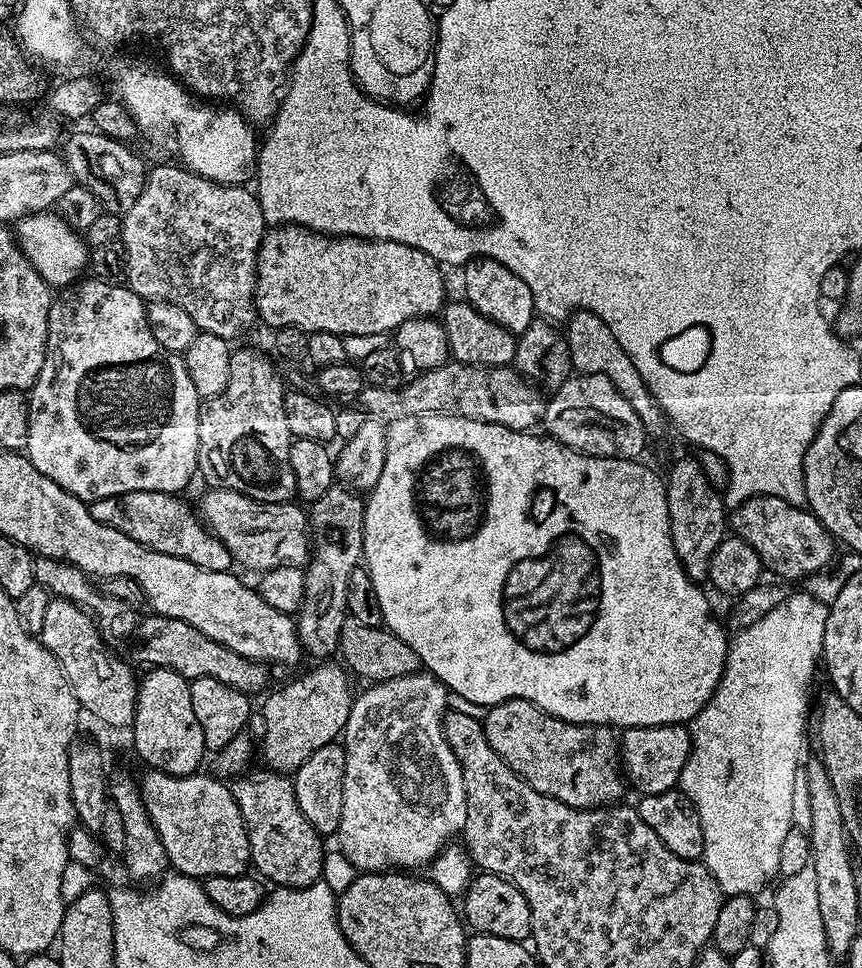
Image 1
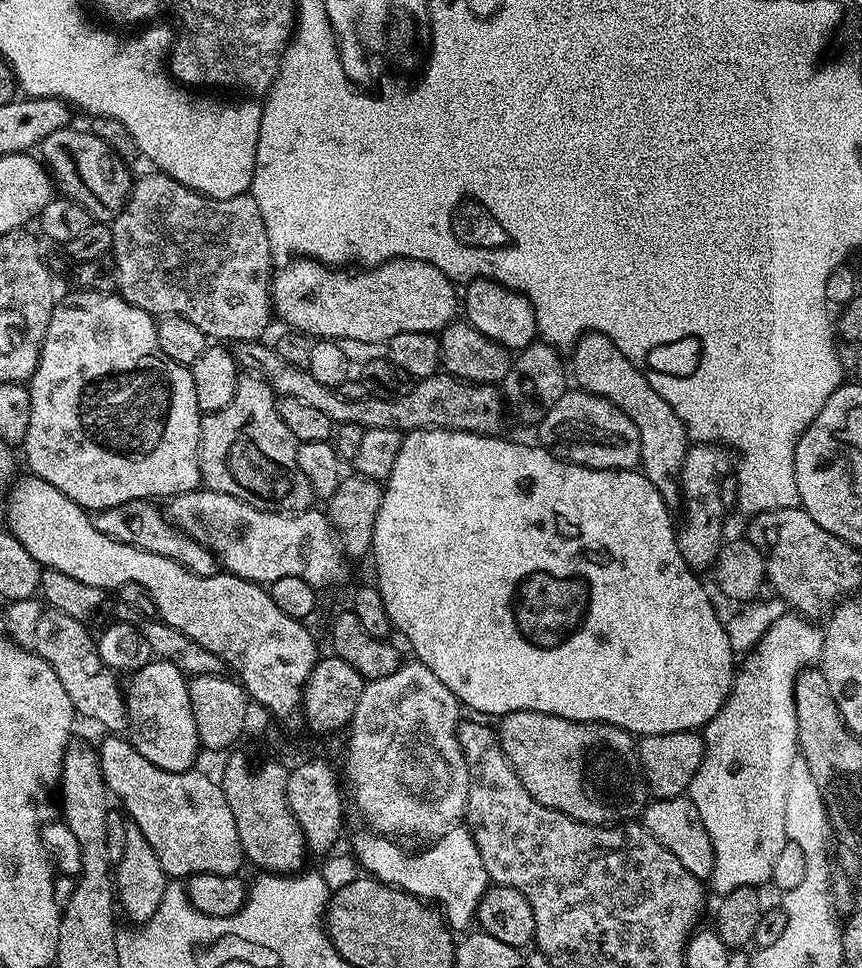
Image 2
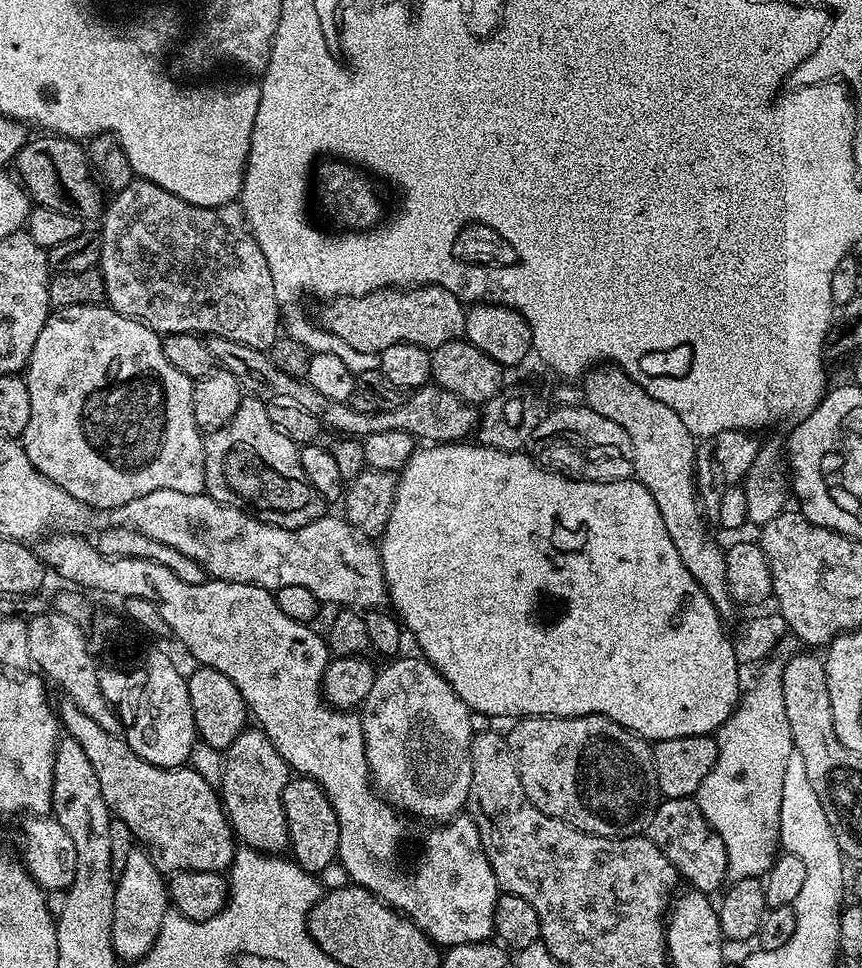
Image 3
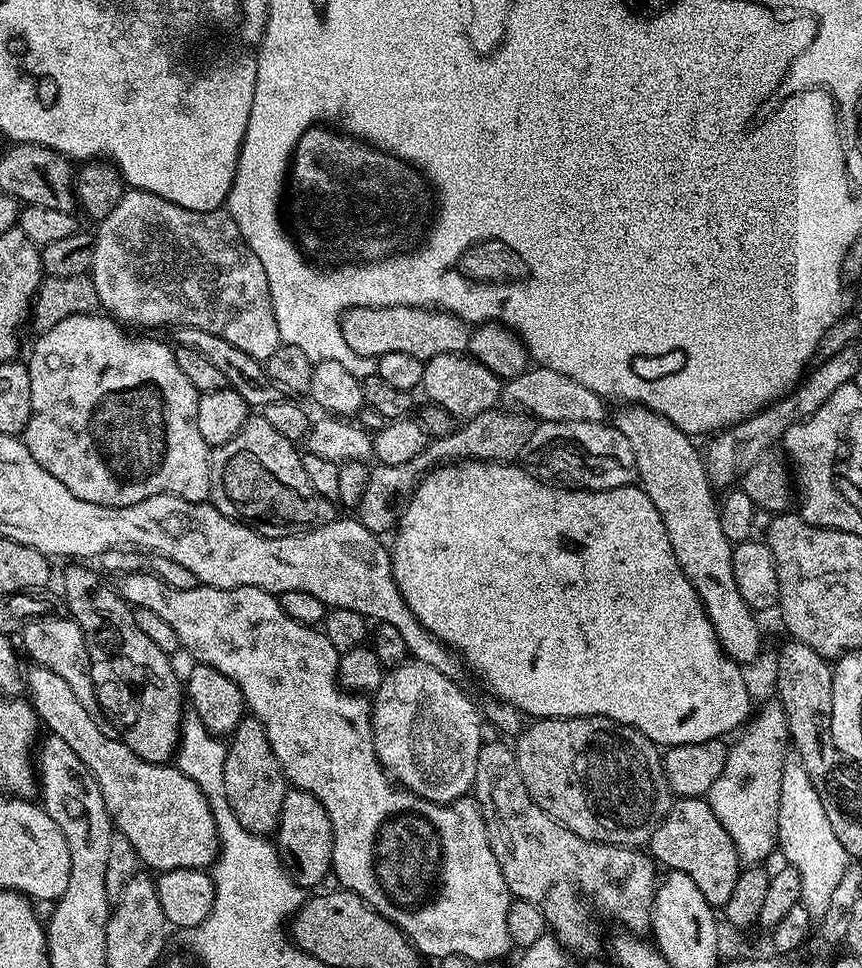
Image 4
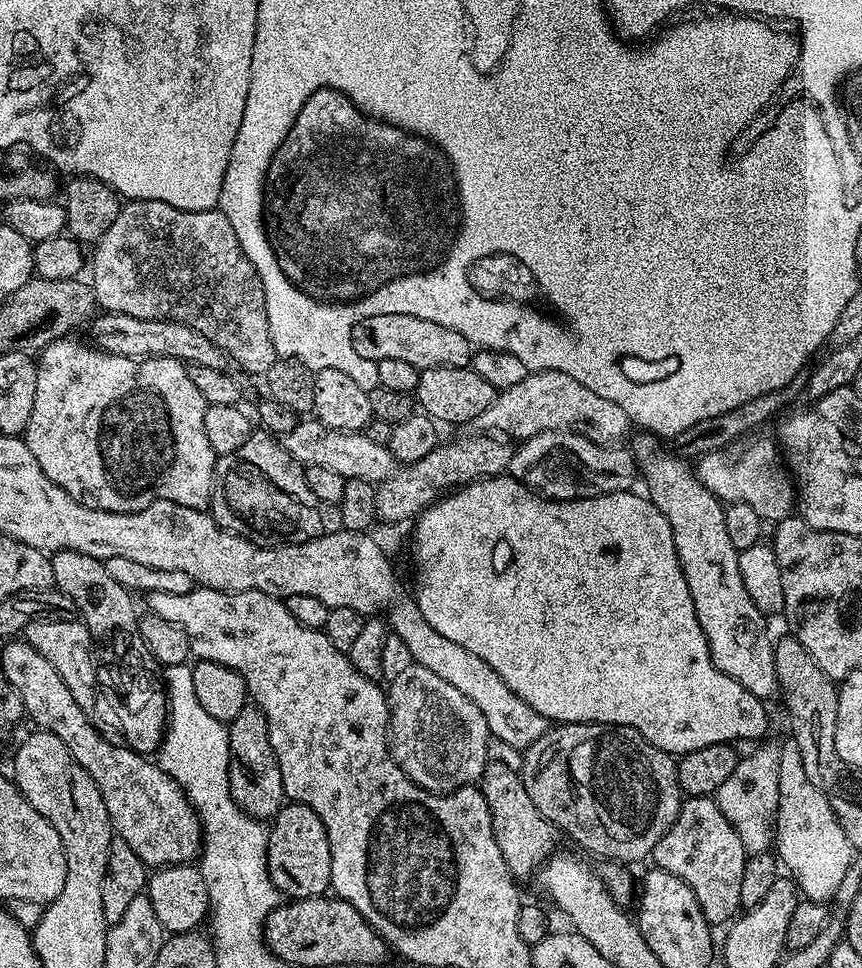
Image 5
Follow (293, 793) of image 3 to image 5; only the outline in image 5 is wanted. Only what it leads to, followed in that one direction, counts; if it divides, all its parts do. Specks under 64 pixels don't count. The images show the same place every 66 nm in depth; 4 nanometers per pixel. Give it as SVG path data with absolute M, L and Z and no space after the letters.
M288 802L272 817L268 828L268 873L284 898L309 900L331 889L330 838L322 818L310 806Z

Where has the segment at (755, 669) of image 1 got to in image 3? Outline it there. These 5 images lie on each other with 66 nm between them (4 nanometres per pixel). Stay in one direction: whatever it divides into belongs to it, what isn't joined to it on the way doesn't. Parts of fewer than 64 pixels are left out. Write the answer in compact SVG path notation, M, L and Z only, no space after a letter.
M769 659L760 669L756 685L748 693L739 697L736 708L729 712L719 728L715 729L714 739L718 746L718 758L714 770L706 774L702 786L698 786L694 797L702 810L706 822L722 838L726 846L728 880L763 877L777 858L780 848L780 811L782 810L782 777L786 774L786 761L794 751L790 722L786 722L786 698L782 698L782 664L778 659Z

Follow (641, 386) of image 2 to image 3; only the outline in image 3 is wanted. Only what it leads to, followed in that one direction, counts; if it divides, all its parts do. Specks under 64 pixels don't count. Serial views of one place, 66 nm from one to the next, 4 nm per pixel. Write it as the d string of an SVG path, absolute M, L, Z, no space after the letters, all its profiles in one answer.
M602 367L600 370L591 369L585 375L584 392L582 388L585 405L626 430L630 436L631 449L634 450L633 477L653 495L661 511L662 523L666 525L666 531L678 549L678 558L682 558L686 570L690 570L696 584L702 586L713 608L721 614L727 614L734 608L734 601L726 582L725 549L719 548L715 538L708 533L704 525L706 516L696 497L695 436L672 407L658 402L651 392L643 390L619 368Z

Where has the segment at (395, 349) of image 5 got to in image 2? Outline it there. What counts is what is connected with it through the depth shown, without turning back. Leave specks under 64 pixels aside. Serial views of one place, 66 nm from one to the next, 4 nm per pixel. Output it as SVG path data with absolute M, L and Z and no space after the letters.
M296 258L288 264L284 269L277 271L272 278L272 310L275 319L281 320L289 329L304 333L309 338L319 338L321 340L330 340L337 342L345 342L344 340L353 340L356 344L380 344L387 345L388 341L394 338L394 334L402 334L403 332L431 332L439 334L443 332L446 325L453 323L458 316L458 288L453 281L448 279L446 274L442 274L442 270L438 270L436 266L426 262L425 260L414 260L411 258L397 258L394 260L386 260L383 264L365 267L365 272L348 272L352 270L333 270L331 267L325 266L319 262L313 262L307 258Z

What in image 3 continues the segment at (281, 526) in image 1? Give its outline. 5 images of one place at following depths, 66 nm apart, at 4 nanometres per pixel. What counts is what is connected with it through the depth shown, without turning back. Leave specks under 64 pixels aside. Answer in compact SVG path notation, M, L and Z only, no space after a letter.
M154 490L151 494L142 494L142 498L134 498L134 502L121 508L111 509L110 516L113 525L127 526L159 544L174 546L178 554L186 554L186 558L201 564L205 573L214 580L257 584L269 590L282 586L306 586L306 590L310 590L310 594L317 596L325 605L340 604L336 606L344 610L376 610L390 596L384 581L379 547L361 538L347 519L339 515L319 516L301 528L279 528L257 520L255 515L243 508L226 506L204 492L182 494L182 490Z

